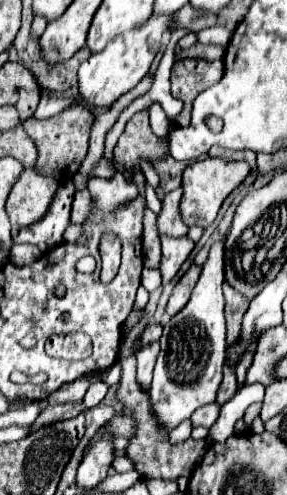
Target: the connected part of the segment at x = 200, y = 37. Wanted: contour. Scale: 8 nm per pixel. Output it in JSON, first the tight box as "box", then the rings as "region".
{"box":[197,26,231,46],"region":[[[213,26],[213,28],[205,28],[201,32],[197,32],[197,42],[199,44],[221,44],[225,46],[231,38],[231,32],[227,28],[221,26]]]}

